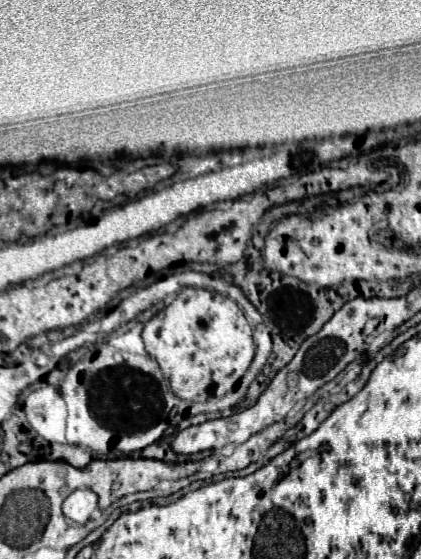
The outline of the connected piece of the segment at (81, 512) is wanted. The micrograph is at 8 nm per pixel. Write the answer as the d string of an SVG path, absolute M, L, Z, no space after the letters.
M79 488L71 492L63 502L63 514L79 524L85 524L95 508L97 508L97 494L89 488Z

